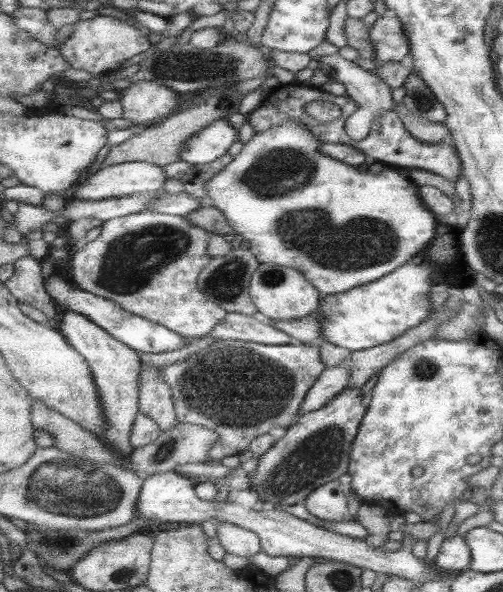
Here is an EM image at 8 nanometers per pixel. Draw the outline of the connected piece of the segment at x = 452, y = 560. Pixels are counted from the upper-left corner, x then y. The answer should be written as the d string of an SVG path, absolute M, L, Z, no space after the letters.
M452 536L444 539L431 564L438 570L459 573L467 569L470 561L470 550L463 537Z

